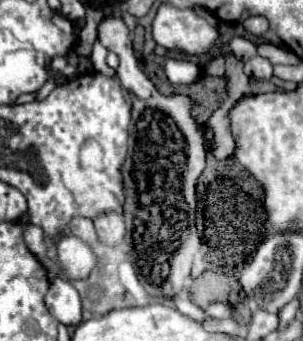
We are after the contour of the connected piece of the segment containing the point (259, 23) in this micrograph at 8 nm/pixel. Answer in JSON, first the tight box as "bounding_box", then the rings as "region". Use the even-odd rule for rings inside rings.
{"bounding_box":[243,16,269,36],"region":[[[249,16],[247,20],[243,20],[243,28],[253,36],[263,36],[269,30],[269,22],[263,16]]]}

